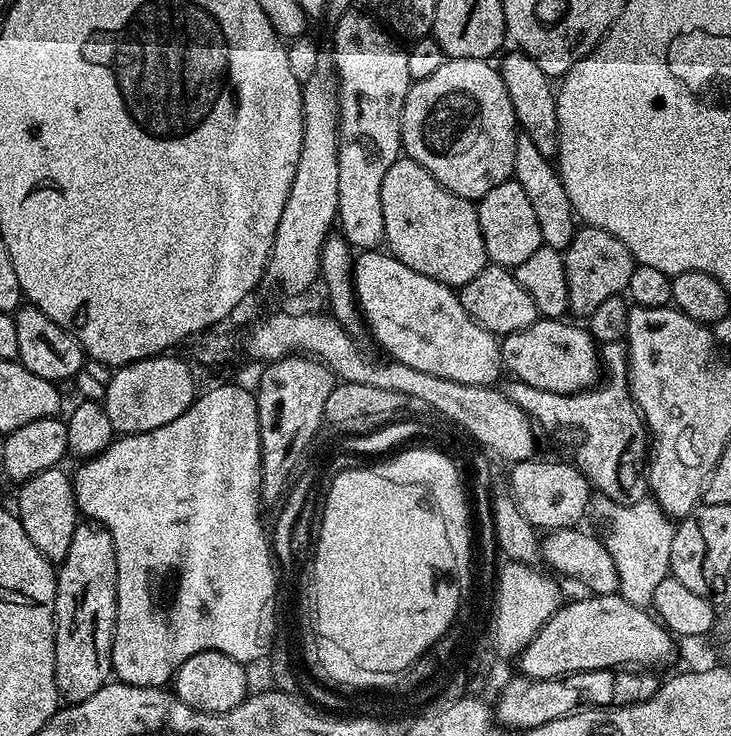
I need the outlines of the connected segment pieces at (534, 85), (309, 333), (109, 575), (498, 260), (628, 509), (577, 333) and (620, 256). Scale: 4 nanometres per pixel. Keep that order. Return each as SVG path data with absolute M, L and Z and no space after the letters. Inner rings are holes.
M519 50L505 51L499 57L498 71L510 94L519 131L538 146L538 154L554 158L558 154L558 114L556 113L556 88L553 81L538 67L538 62ZM505 55L505 56L504 56ZM504 56L504 57L503 57Z
M278 312L258 323L256 328L260 331L260 358L264 364L299 354L318 359L343 383L378 386L379 389L394 390L395 393L406 394L409 399L424 402L468 432L478 443L508 460L507 463L529 460L535 455L536 440L531 419L503 391L498 392L497 387L464 385L393 360L386 360L384 364L374 362L362 354L355 337L324 312Z
M95 522L77 523L74 538L70 538L70 550L56 568L56 685L63 699L68 702L85 700L99 688L109 683L112 671L112 639L116 629L116 598L120 583L120 566L114 546L114 538L107 528Z
M515 179L502 182L502 186L494 186L494 190L490 190L490 194L486 194L476 204L476 213L478 226L482 230L482 242L493 264L514 270L543 244L542 232L538 230L537 217L530 206L529 196Z
M597 495L592 502L592 512L606 524L604 541L607 552L618 569L618 594L632 606L649 609L653 602L654 589L670 574L670 547L675 528L673 521L650 498L634 504L618 504L612 499Z
M537 318L526 330L511 332L500 343L500 362L513 372L515 379L538 390L558 394L583 392L595 385L602 376L600 349L588 333L587 327L567 324L567 319L546 320Z
M581 227L575 232L568 248L563 251L566 266L566 286L570 290L568 311L573 317L586 318L594 314L594 310L606 298L627 293L630 274L634 274L637 263L626 250L626 246L614 234L606 234L606 230Z

